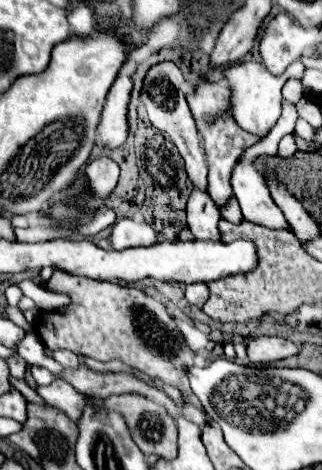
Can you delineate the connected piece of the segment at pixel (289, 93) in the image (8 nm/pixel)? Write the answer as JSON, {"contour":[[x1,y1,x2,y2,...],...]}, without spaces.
{"contour":[[288,79,284,89,282,89,282,96,284,98,291,98,297,102,303,96,302,84,298,79]]}

